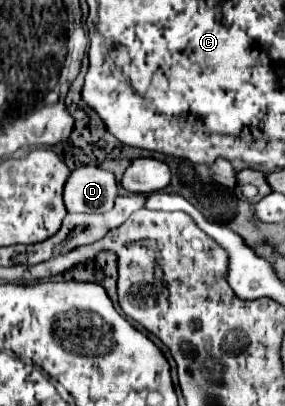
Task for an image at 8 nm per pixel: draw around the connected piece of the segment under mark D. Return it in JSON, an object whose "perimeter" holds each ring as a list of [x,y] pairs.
{"perimeter":[[[99,167],[71,171],[65,185],[65,207],[69,213],[107,213],[117,197],[115,175]]]}

